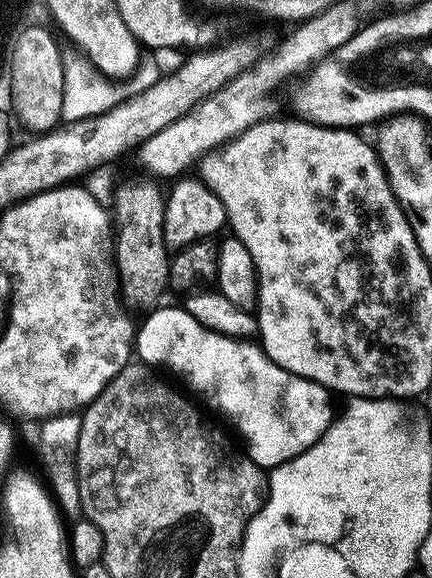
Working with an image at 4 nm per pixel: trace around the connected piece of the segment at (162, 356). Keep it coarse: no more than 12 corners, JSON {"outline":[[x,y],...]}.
{"outline":[[150,310],[138,360],[180,373],[270,471],[331,426],[324,385],[250,340]]}

